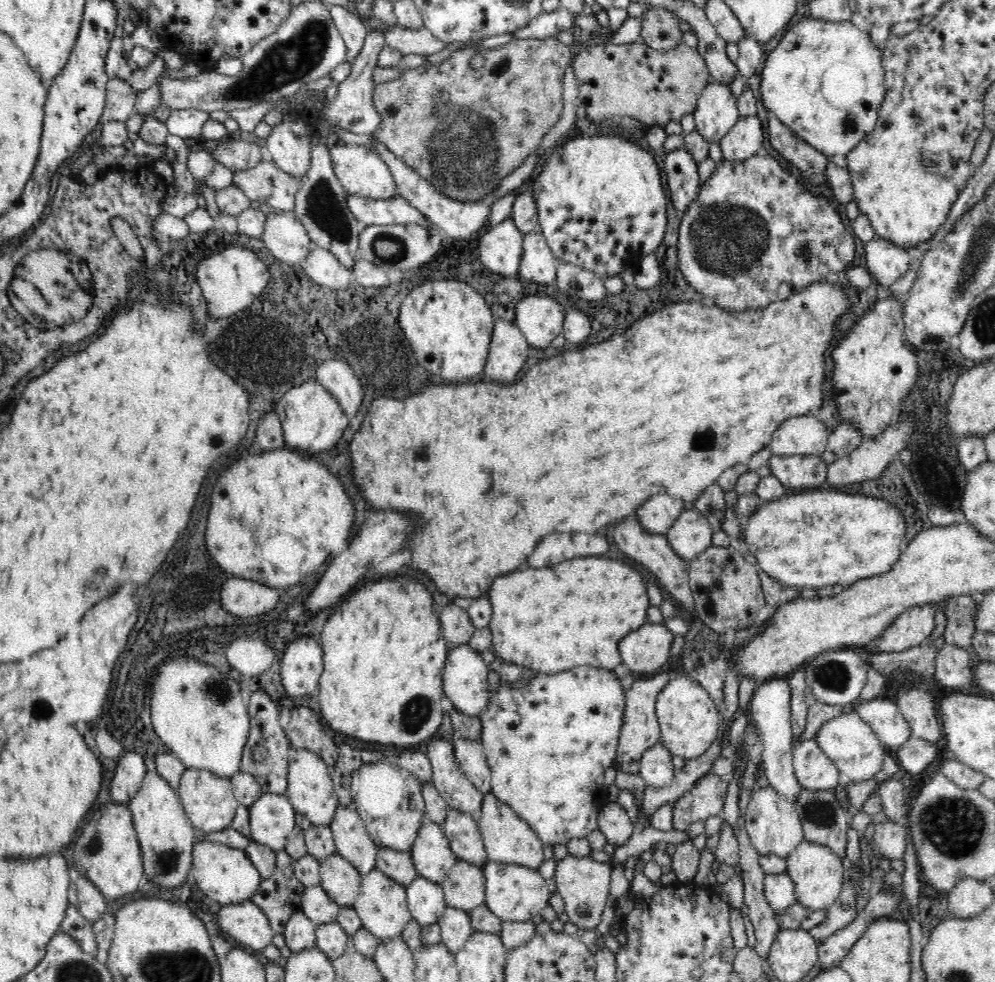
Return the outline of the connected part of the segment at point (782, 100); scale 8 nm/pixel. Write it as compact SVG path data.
M811 16L802 19L798 24L792 26L790 30L783 33L782 39L779 41L778 45L767 56L760 79L760 94L763 105L767 108L768 112L772 116L778 117L778 119L780 119L783 124L786 124L796 136L802 138L802 140L806 141L810 146L813 146L816 150L824 153L824 155L841 157L841 159L838 159L837 163L832 162L835 166L840 168L847 167L847 154L855 147L855 145L862 142L862 138L865 138L866 134L870 133L877 126L878 108L880 108L886 92L884 65L882 65L882 50L874 45L870 33L859 30L852 21L834 23L832 21L812 18Z

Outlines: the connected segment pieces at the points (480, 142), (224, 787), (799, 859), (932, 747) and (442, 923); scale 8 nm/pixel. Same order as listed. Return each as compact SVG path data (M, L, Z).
M557 37L512 39L500 48L459 49L440 64L404 70L395 79L375 85L373 101L382 124L371 136L448 198L484 201L557 125L562 112L562 82L570 59L570 47Z
M187 768L182 774L177 793L187 818L196 829L210 834L225 830L233 824L239 805L234 796L231 779L218 776L208 770Z
M804 840L785 860L787 872L795 885L796 902L810 910L822 910L838 900L845 884L845 869L841 862L843 858L830 848Z
M914 735L902 744L902 746L892 753L902 773L911 775L920 774L928 768L934 758L938 756L938 746L936 743L924 741Z
M447 906L437 920L441 932L441 943L451 954L458 954L473 933L468 912Z

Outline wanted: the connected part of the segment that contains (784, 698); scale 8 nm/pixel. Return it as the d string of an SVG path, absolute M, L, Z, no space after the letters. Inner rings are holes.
M776 677L768 681L763 681L755 686L754 696L749 704L751 720L756 726L760 744L763 745L762 758L763 770L767 776L770 786L774 787L778 793L786 797L788 801L794 802L801 786L795 776L793 767L793 746L792 746L792 720L790 716L790 686L787 677Z

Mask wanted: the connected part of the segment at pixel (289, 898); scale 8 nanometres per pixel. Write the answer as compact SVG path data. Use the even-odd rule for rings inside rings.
M284 849L276 852L274 875L261 882L258 890L256 890L252 898L252 901L254 901L254 903L262 909L262 912L266 914L266 917L268 917L270 927L272 927L274 934L283 934L284 926L286 926L290 917L294 913L300 912L302 908L300 900L305 892L305 887L296 877L296 862L297 860Z

